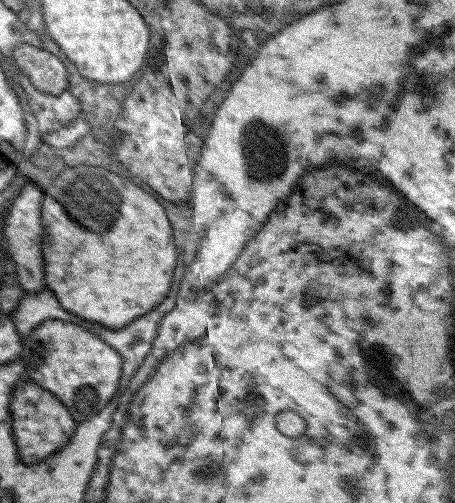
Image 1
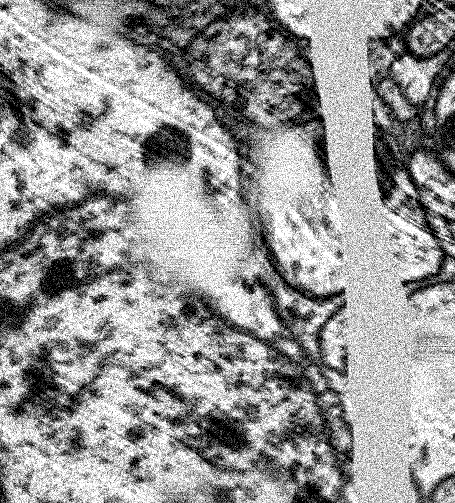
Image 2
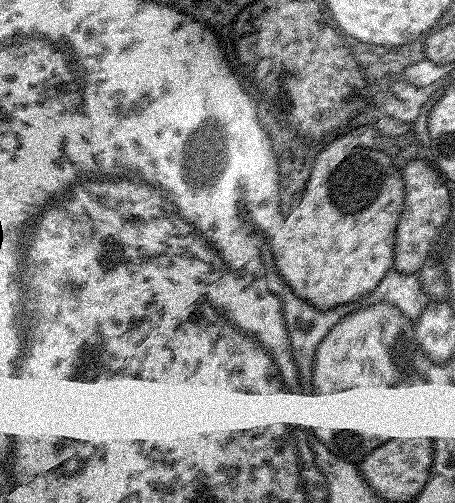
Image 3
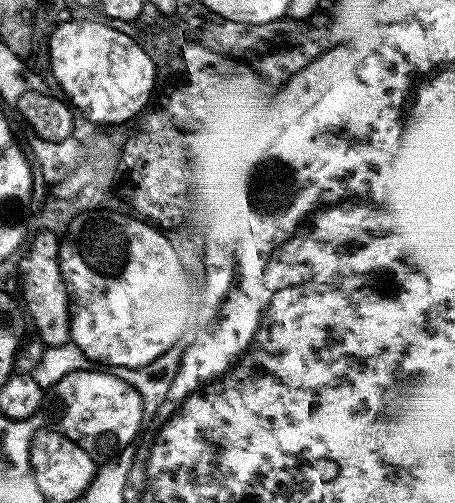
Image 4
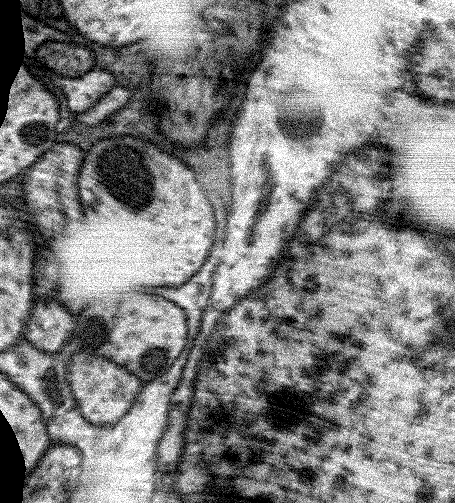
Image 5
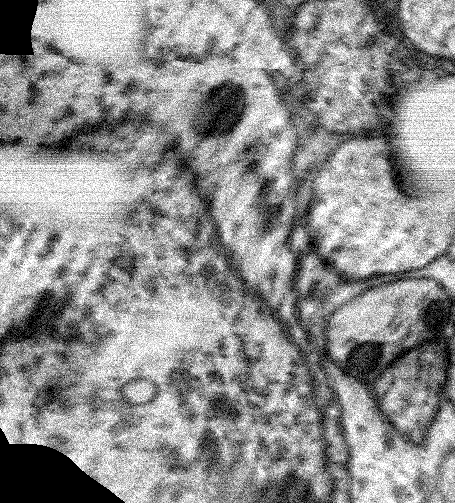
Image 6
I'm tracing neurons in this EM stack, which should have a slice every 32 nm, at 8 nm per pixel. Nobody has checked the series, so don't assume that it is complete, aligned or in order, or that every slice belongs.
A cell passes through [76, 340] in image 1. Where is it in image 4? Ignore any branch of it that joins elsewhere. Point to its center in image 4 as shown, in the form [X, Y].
[105, 416]

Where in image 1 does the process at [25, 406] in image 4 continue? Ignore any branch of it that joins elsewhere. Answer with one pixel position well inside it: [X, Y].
[0, 343]

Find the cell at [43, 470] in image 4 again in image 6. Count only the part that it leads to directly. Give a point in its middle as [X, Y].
[410, 394]

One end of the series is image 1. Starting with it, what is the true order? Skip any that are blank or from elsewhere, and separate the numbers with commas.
1, 6, 4, 3, 2, 5

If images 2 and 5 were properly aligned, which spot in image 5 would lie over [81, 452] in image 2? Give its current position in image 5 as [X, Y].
[417, 417]

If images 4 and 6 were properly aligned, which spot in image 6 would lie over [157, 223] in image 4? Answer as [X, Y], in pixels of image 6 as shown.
[351, 130]

